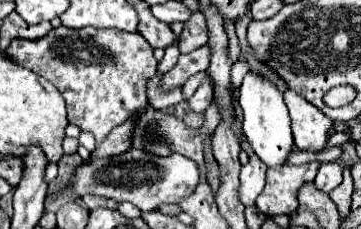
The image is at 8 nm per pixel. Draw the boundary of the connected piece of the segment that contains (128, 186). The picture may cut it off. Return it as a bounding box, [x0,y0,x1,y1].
[72,149,200,211]

